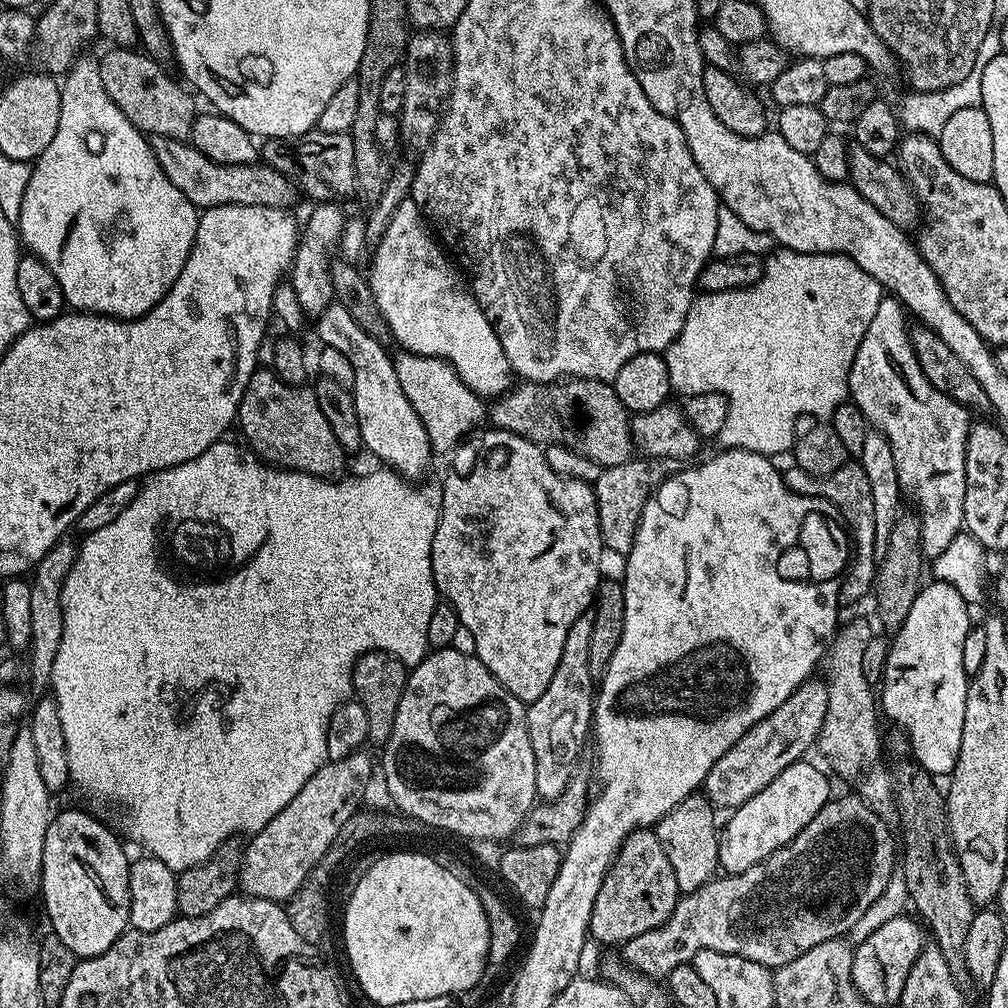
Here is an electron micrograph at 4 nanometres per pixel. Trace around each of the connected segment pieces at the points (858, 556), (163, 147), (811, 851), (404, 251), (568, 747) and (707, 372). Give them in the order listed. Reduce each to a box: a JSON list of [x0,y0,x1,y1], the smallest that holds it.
[[782,462,876,604],[150,136,298,210],[622,795,898,982],[366,198,514,398],[527,614,594,802],[663,248,885,458]]

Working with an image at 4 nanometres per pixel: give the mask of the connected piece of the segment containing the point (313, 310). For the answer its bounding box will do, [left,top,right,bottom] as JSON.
[290,202,346,318]

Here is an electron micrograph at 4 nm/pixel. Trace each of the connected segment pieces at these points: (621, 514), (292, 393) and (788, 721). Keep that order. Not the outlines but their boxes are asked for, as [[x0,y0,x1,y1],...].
[[594,458,681,558],[238,370,345,478],[702,679,830,810]]

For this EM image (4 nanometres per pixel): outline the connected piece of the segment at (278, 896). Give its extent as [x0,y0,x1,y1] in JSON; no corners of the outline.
[238,750,374,902]

